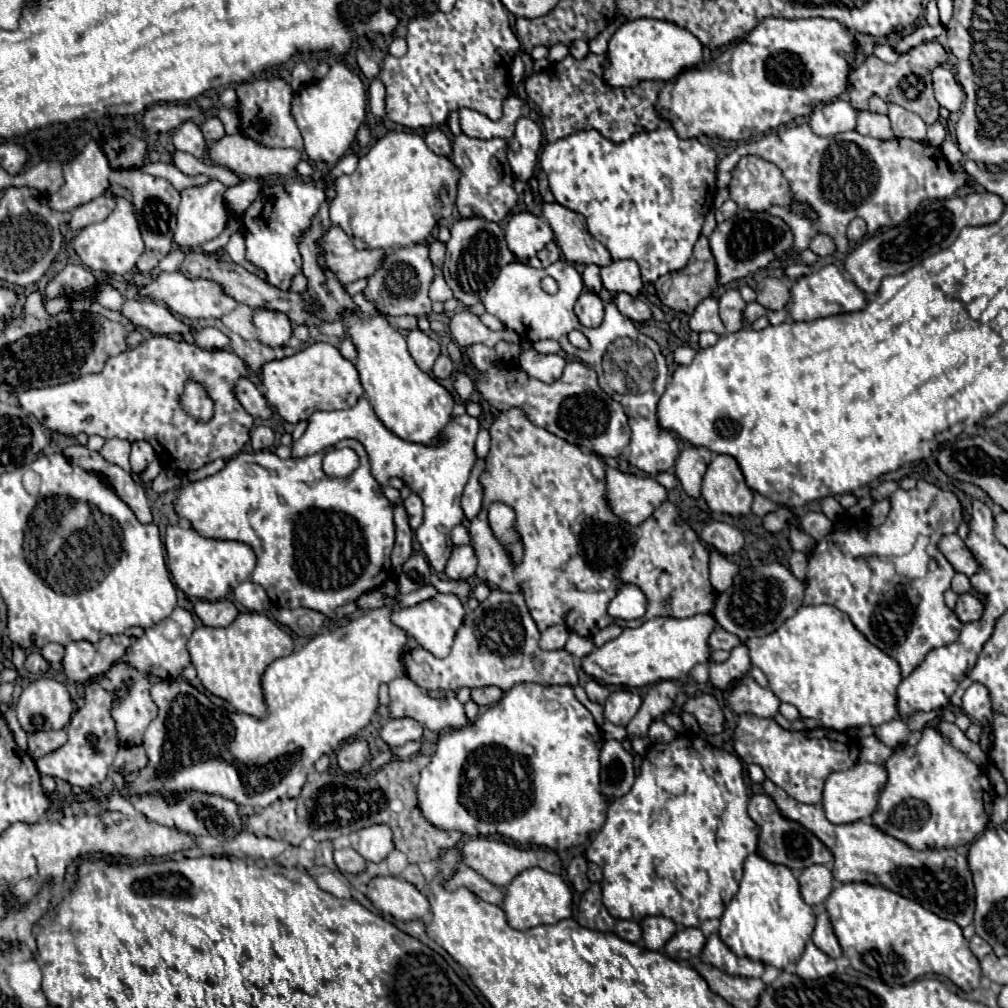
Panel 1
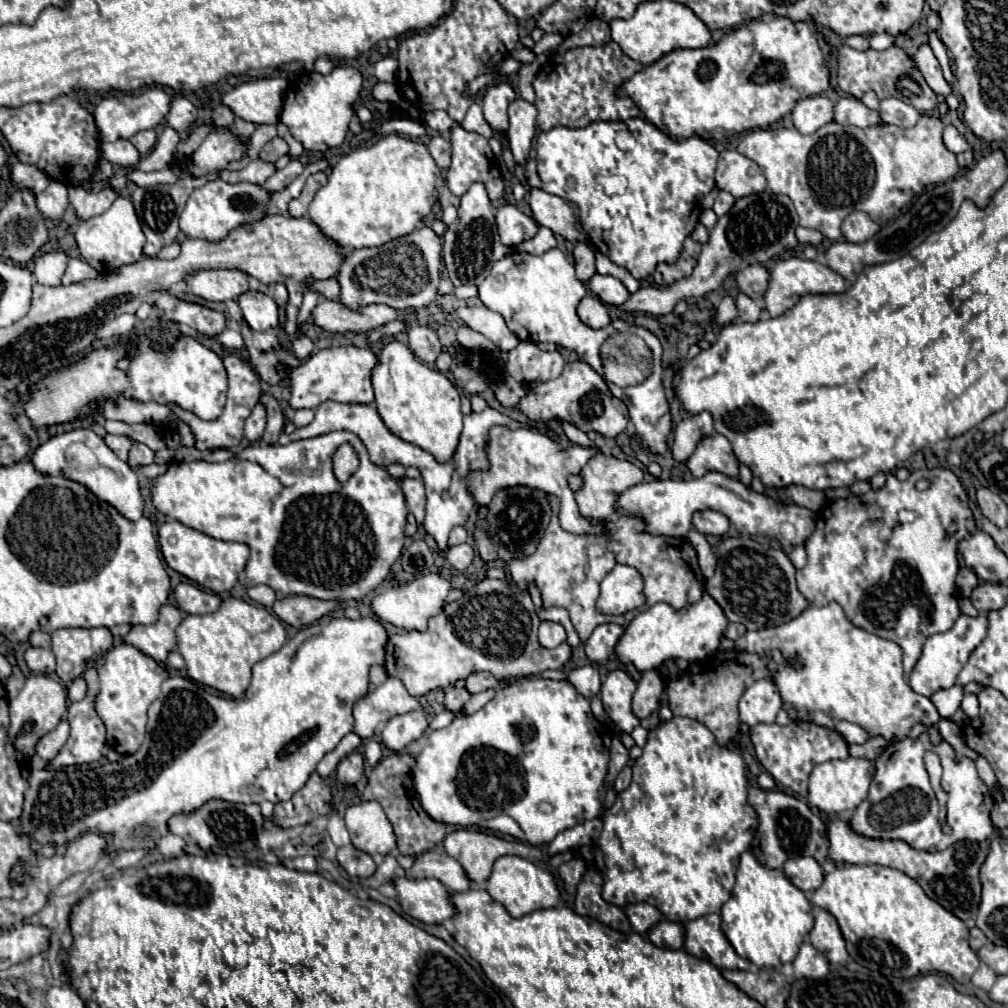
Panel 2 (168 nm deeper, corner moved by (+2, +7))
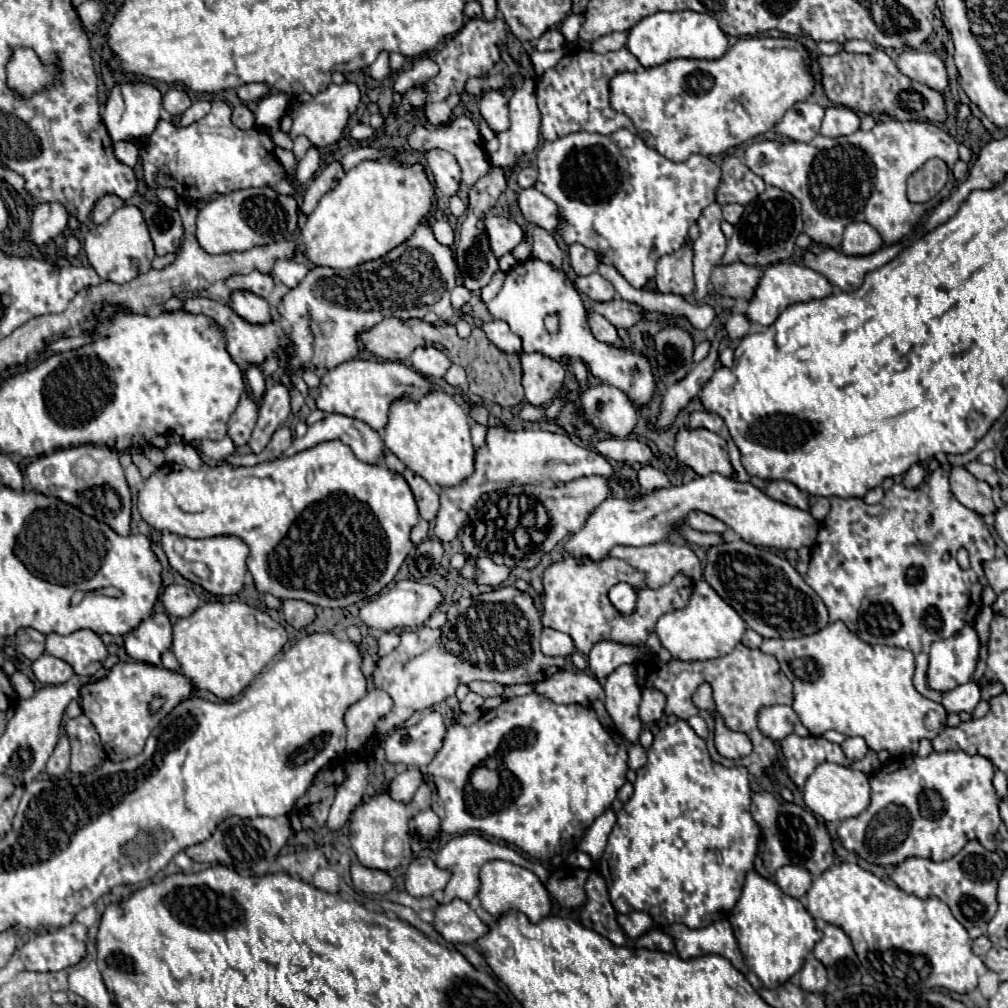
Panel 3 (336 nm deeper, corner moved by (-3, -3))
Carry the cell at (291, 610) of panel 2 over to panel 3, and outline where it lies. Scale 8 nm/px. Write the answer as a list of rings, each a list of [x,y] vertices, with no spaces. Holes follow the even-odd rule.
[[[283,601],[283,611],[285,621],[295,629],[301,629],[315,619],[315,609],[307,601]]]

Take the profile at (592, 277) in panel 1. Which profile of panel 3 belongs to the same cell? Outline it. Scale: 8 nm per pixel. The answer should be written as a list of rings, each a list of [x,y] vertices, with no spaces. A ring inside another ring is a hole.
[[[579,243],[569,247],[569,255],[571,255],[571,265],[573,265],[577,275],[589,275],[599,265],[599,259],[597,259],[595,251],[591,251],[591,249],[587,249],[587,247],[579,245]]]

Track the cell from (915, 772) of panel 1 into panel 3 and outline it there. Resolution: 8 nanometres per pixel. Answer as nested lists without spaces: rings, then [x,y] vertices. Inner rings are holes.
[[[945,751],[945,753],[929,753],[927,757],[905,757],[905,759],[899,759],[899,761],[893,761],[893,765],[885,765],[881,767],[877,773],[873,773],[869,777],[869,785],[871,785],[871,803],[869,807],[859,813],[857,817],[851,817],[851,819],[845,819],[841,821],[839,825],[839,841],[841,845],[847,849],[847,851],[855,851],[859,857],[863,857],[865,861],[873,863],[873,865],[899,865],[903,863],[905,859],[909,857],[929,857],[931,861],[945,861],[945,859],[951,859],[953,855],[957,855],[963,845],[969,841],[969,839],[977,839],[985,849],[989,851],[995,851],[995,833],[997,833],[997,827],[1001,825],[1001,817],[999,817],[999,807],[997,807],[997,795],[995,795],[995,787],[993,787],[993,773],[995,773],[995,767],[991,763],[991,759],[983,757],[983,755],[967,755],[965,751]]]

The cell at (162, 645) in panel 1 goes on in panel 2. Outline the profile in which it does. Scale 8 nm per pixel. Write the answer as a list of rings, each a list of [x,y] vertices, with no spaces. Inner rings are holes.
[[[164,605],[160,609],[160,619],[154,625],[134,625],[124,637],[124,643],[150,655],[156,663],[164,663],[168,653],[176,647],[176,627],[180,623],[180,609],[174,605]]]

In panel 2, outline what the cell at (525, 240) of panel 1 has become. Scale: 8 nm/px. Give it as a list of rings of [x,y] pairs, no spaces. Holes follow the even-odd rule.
[[[504,205],[496,213],[496,223],[498,223],[498,233],[500,241],[506,247],[518,247],[520,243],[532,239],[538,233],[538,223],[522,213],[516,205]]]

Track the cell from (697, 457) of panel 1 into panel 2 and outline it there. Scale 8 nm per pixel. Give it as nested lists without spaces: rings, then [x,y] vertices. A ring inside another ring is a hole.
[[[698,413],[698,415],[686,415],[682,423],[674,431],[674,445],[672,445],[672,455],[678,463],[686,463],[686,457],[694,453],[698,447],[698,441],[702,437],[712,437],[714,427],[712,427],[712,417],[710,413]]]

